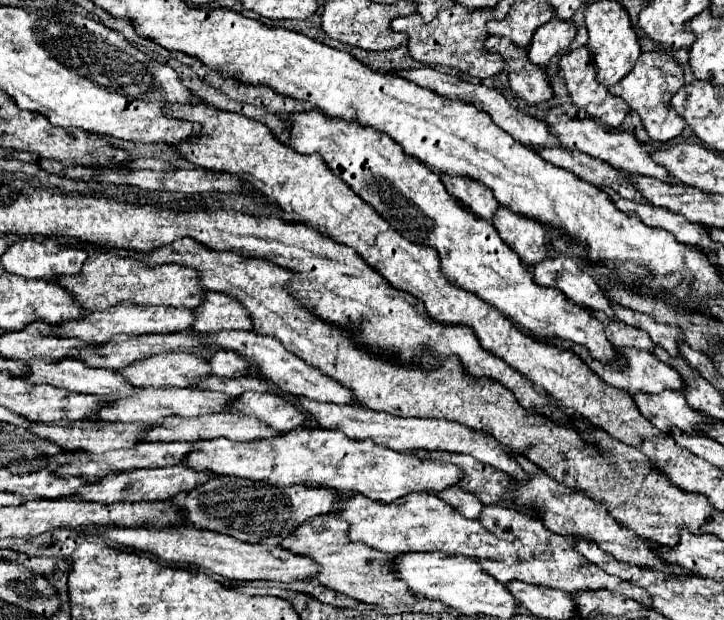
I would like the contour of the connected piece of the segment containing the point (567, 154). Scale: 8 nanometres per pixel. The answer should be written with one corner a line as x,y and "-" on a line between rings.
534,147
534,151
548,163
572,171
586,183
598,187
600,185
612,187
620,197
644,203
644,197
638,191
634,191
634,185
624,177
624,173
610,167
608,163
602,163
600,159
594,159
582,151
572,151
566,147

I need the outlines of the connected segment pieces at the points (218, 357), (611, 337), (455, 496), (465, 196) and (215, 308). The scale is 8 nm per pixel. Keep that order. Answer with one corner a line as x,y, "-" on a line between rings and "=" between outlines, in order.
218,351
210,357
212,373
218,377
244,377
250,371
250,363
246,359
238,359
234,351
=
622,321
608,323
604,327
604,331
606,331
608,341
614,347
636,347
636,349
642,349
642,351
652,351
652,347
654,347
654,343
646,335
646,331
632,327
632,325
626,325
=
450,487
450,489
442,491
442,493
438,493
438,497
444,499
444,501
448,501
450,505
454,505
456,511
462,513
464,517
468,517
468,519
476,519
476,517
480,515
482,507
484,507
484,505
476,499
476,495
464,491
464,489
460,489
460,487
=
440,175
440,177
450,195
454,195
468,209
472,209
472,213
478,215
480,219
492,221
492,215
498,209
498,201
494,199
492,191
486,185
478,185
474,183
474,179
458,175
=
206,293
204,303
194,311
194,331
252,331
252,319
234,297
224,293

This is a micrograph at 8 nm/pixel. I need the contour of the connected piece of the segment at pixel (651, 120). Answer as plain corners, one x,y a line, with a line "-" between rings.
648,51
648,53
642,53
638,57
634,69
622,81
608,87
608,91
622,97
630,105
630,109
642,117
642,123
644,123
650,139
668,143
668,141
676,139
682,133
682,129
686,127
686,121
676,111
670,109
670,99
680,87
684,87
682,65
666,51

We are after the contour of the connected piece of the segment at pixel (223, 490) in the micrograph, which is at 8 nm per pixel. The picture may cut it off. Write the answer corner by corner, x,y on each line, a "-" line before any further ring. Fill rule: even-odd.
218,477
196,487
194,491
180,493
172,499
186,513
186,521
198,529
208,529
224,535
232,535
240,541
278,545
286,535
292,535
306,519
332,513
338,495
322,487
272,487
268,483
256,483
242,477

